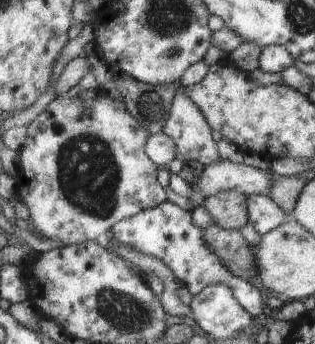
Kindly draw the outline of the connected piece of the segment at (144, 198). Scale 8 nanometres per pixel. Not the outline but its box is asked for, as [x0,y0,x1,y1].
[17,93,166,245]

